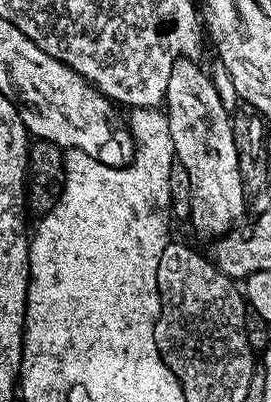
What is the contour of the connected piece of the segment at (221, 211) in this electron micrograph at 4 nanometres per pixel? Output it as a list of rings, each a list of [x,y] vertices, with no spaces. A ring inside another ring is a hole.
[[[189,57],[177,60],[171,71],[171,81],[167,83],[164,106],[167,108],[167,125],[171,129],[169,140],[173,142],[173,153],[176,162],[187,169],[191,177],[191,223],[194,223],[205,235],[220,237],[230,230],[242,218],[245,211],[247,192],[240,179],[239,165],[236,161],[235,141],[232,140],[231,113],[223,107],[215,85],[210,79],[208,70],[201,71],[201,67]]]

